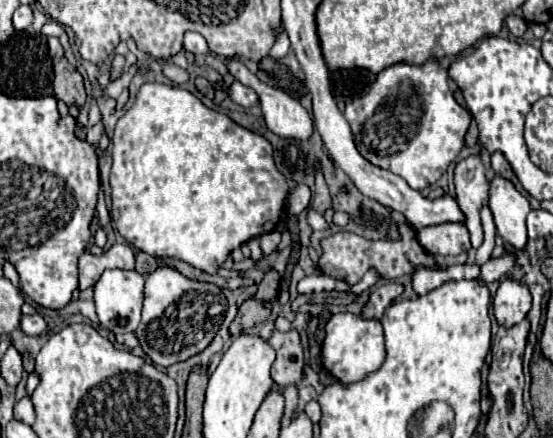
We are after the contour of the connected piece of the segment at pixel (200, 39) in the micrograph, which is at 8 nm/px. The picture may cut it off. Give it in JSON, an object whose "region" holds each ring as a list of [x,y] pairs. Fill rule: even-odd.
{"region":[[[186,32],[184,34],[184,48],[192,54],[206,54],[208,52],[204,36],[200,36],[198,32]]]}

